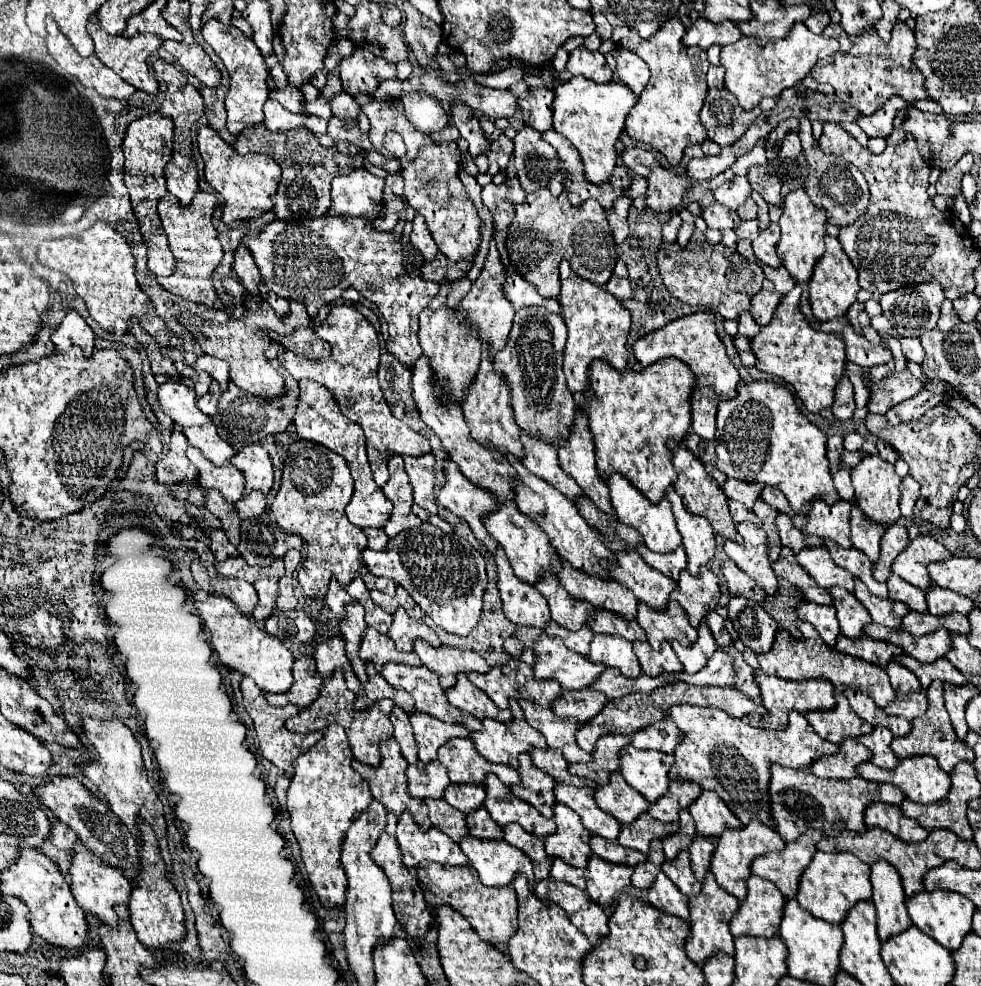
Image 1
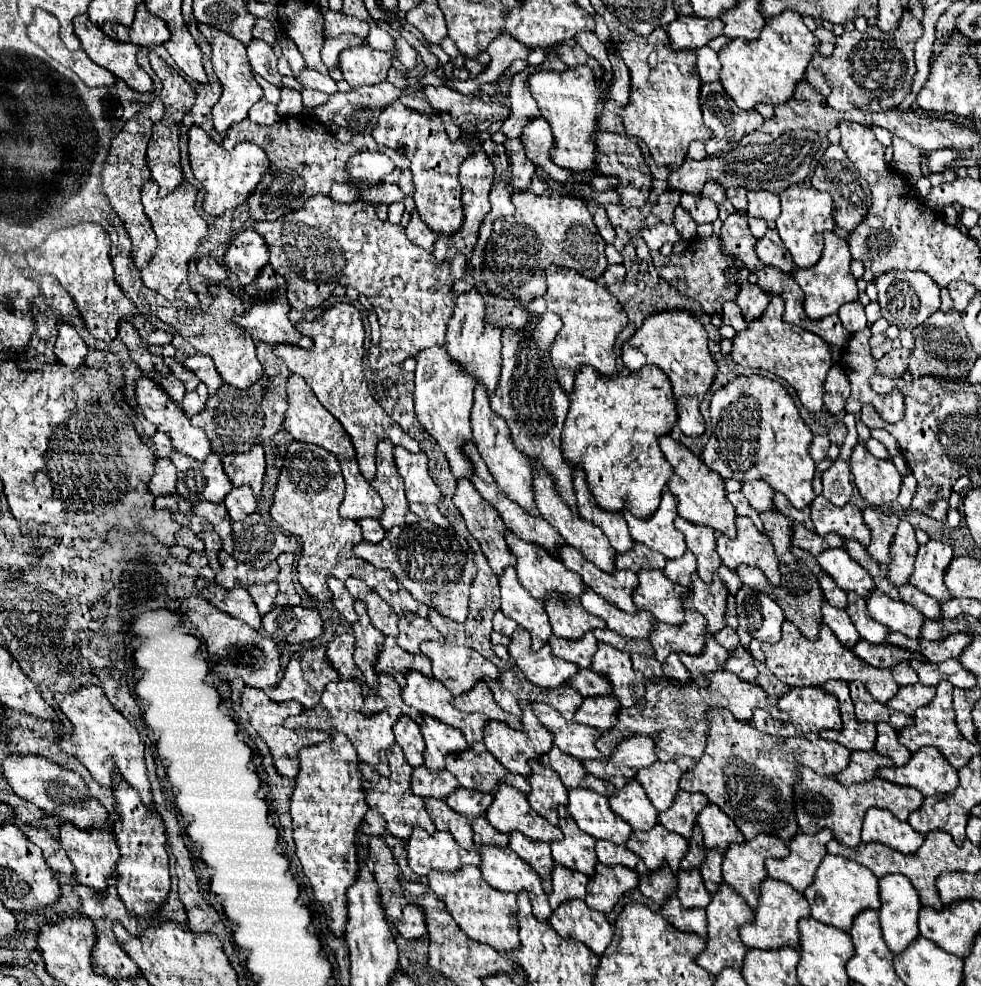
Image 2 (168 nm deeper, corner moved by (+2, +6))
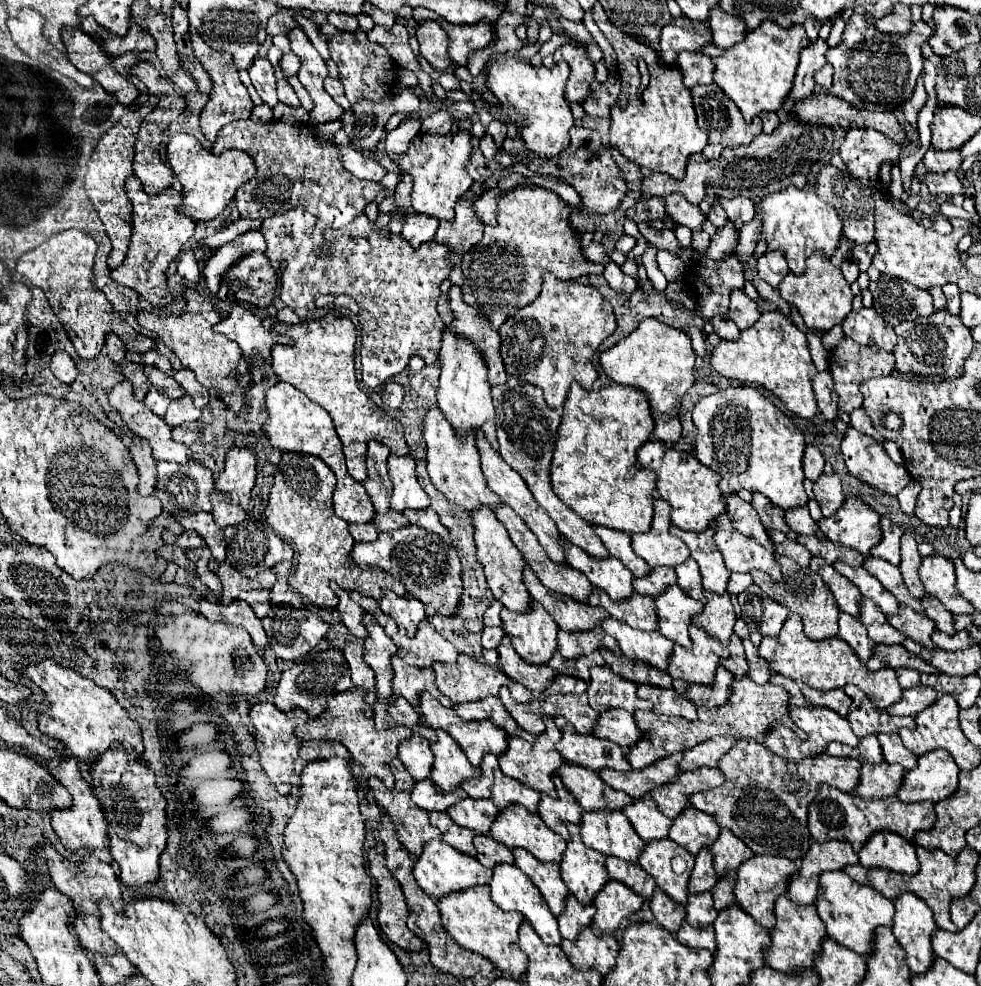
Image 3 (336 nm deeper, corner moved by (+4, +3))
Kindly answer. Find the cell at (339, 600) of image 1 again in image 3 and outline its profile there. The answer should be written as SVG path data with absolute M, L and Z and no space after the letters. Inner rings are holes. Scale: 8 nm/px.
M334 587L336 589L336 595L340 597L340 603L338 603L338 611L340 611L340 617L342 617L342 623L348 627L348 631L360 639L366 639L366 629L362 625L362 613L364 609L360 609L360 605L354 605L354 601L348 597L348 593L342 589L342 587Z

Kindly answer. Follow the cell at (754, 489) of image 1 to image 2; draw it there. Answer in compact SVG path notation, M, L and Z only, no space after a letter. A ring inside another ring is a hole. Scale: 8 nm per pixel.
M754 480L754 482L744 482L742 484L742 494L748 498L748 502L758 510L758 512L768 512L774 510L774 490L770 490L770 486L766 486L766 482Z

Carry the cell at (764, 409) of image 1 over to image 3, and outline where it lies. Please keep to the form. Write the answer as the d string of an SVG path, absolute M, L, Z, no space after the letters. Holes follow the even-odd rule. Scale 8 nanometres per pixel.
M726 387L700 399L694 407L692 419L698 429L696 457L722 477L722 493L748 489L766 495L782 509L808 505L808 495L802 487L804 435L786 413L764 397L760 389Z

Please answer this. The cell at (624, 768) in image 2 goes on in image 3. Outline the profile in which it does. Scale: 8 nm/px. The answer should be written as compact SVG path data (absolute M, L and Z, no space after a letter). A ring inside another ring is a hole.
M674 753L674 755L668 755L664 761L656 761L656 765L648 765L640 771L628 771L628 773L612 771L612 769L600 769L598 777L606 785L610 785L612 789L624 791L630 797L638 799L644 793L648 793L650 789L654 789L658 785L664 785L668 781L674 781L676 775L680 773L678 771L678 761L680 759L682 759L682 755Z

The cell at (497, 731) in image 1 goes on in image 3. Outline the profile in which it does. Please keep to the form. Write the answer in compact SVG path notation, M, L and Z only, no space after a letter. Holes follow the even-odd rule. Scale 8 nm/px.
M544 717L544 725L546 725L546 731L536 735L534 743L528 743L522 737L508 737L508 749L498 757L498 763L500 763L500 769L504 771L504 775L518 779L520 783L536 789L538 793L556 797L556 789L554 789L554 783L550 781L550 775L564 763L564 759L560 757L560 753L554 747L556 741L560 739L560 729L554 725L554 721L550 717Z

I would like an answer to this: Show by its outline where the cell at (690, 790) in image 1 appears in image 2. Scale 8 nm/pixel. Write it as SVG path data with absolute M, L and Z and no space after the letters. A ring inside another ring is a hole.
M680 790L678 798L674 800L674 806L670 806L670 810L658 816L660 824L670 832L690 838L696 818L706 804L708 804L708 798L704 794L686 794L684 790Z

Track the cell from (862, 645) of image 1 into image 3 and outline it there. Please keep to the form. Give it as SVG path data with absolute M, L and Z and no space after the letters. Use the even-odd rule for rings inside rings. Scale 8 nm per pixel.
M876 645L872 657L866 661L866 665L872 671L878 671L882 667L892 667L892 669L910 667L920 673L938 673L936 667L932 667L922 657L906 651L902 645Z

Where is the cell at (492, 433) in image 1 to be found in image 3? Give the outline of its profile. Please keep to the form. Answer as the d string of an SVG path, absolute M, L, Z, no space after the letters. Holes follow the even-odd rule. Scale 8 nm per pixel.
M478 429L478 435L476 435L476 447L478 447L478 451L480 451L480 457L482 457L482 471L484 471L484 475L486 475L486 481L488 481L488 487L506 503L506 505L510 505L524 521L526 521L526 525L532 529L532 533L538 537L538 541L540 541L540 545L544 547L544 551L548 553L548 557L552 559L552 561L556 561L556 563L564 563L566 561L566 557L564 557L564 551L562 551L562 547L558 545L558 537L560 537L560 533L558 533L558 527L556 527L556 523L548 517L548 513L536 503L536 499L532 497L532 493L530 493L530 489L524 485L524 479L516 473L516 471L512 471L512 467L500 457L500 453L496 451L496 449L492 449L492 445L486 441L486 437L484 437L484 431L482 429Z

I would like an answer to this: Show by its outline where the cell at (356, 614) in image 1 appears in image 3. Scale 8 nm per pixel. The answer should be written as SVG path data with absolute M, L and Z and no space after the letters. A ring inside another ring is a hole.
M364 613L362 619L364 619L364 627L368 629L368 639L364 641L364 661L376 675L378 701L388 703L388 699L392 697L390 657L396 653L396 645L370 613Z

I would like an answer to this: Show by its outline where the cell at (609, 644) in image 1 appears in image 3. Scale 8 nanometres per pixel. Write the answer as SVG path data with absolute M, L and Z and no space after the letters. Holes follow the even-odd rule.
M608 665L592 667L590 675L592 679L588 687L588 701L592 709L606 711L612 707L620 707L630 713L638 709L652 709L650 701L642 701L636 697L636 685L632 685L632 681L624 681L624 677L616 677L616 673L608 669Z

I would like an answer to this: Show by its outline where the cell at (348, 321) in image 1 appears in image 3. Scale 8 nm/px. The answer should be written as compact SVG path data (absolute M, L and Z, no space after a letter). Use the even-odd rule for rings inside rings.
M326 313L320 319L304 321L302 325L286 325L276 323L274 329L282 335L290 335L294 345L274 345L272 347L272 367L280 381L292 383L300 389L310 401L324 407L336 427L336 433L344 445L348 473L356 481L364 481L364 459L366 459L366 443L376 439L390 447L394 455L408 455L408 445L404 439L402 425L380 411L374 401L360 391L356 373L354 373L354 343L356 329L354 323L344 315Z

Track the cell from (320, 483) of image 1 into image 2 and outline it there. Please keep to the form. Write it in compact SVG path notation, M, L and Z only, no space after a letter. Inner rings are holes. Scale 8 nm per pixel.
M292 442L288 446L288 454L278 478L278 486L274 492L272 518L278 526L302 540L302 552L298 558L298 581L310 596L318 600L329 600L332 597L326 578L334 576L346 580L350 576L366 580L370 588L378 582L396 590L396 580L390 578L388 572L376 570L366 560L354 556L352 546L362 542L362 532L356 522L350 522L338 514L338 506L344 500L344 478L340 474L338 460L328 450L322 450L314 444Z

